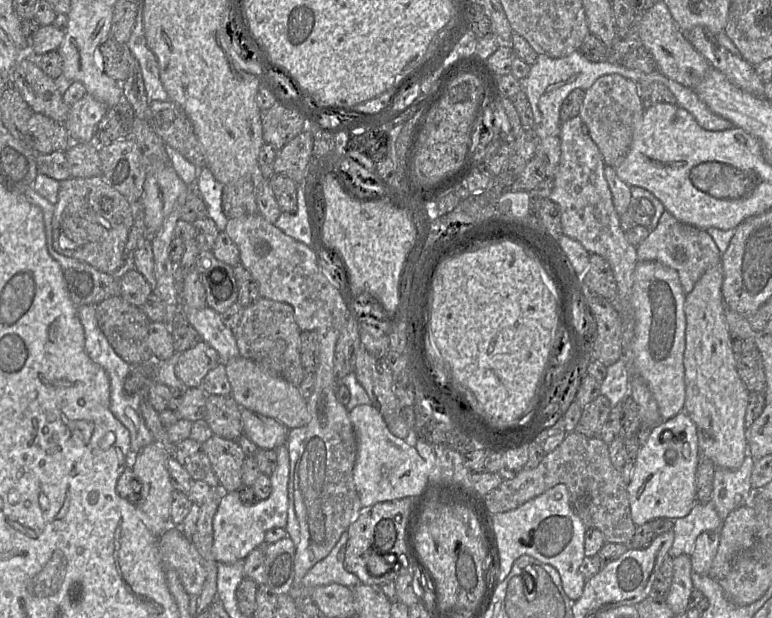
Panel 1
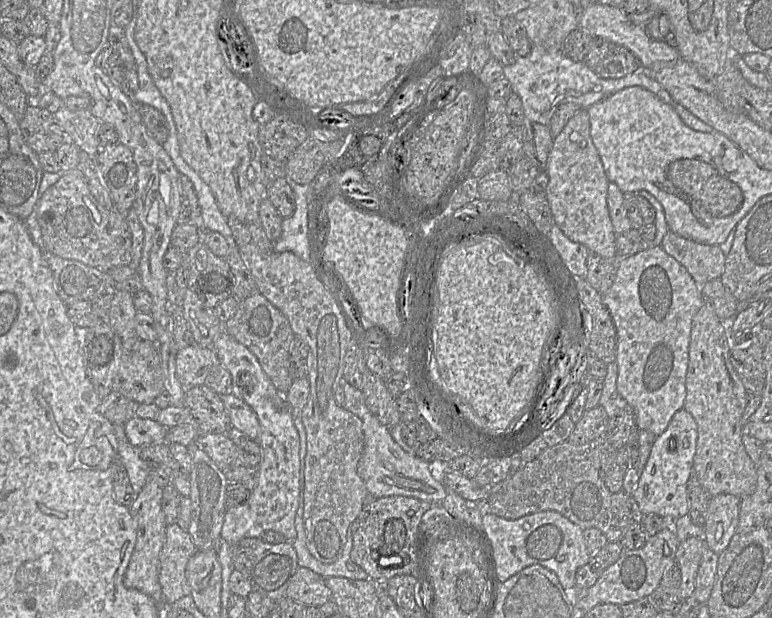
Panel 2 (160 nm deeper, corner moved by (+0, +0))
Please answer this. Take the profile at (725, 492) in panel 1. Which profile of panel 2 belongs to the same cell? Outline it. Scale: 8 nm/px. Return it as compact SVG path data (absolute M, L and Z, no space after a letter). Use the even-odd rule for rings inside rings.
M732 494L712 496L704 525L706 547L720 555L729 545L739 522L742 498Z

